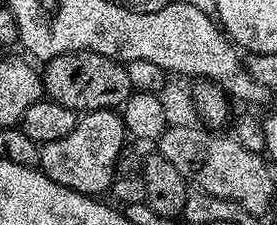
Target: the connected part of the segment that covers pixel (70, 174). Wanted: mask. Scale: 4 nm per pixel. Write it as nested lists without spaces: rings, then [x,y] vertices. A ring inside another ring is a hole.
[[[86,111],[67,136],[40,145],[38,169],[61,187],[71,188],[80,194],[101,196],[104,195],[101,193],[106,193],[112,187],[117,174],[118,156],[126,142],[125,122],[118,111]]]

